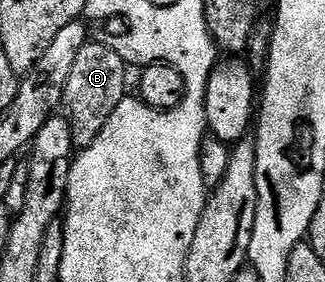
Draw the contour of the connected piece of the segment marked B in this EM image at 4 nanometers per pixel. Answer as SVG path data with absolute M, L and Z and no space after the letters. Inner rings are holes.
M89 41L83 46L81 53L77 53L77 61L73 64L73 70L69 72L69 82L65 85L62 110L69 121L76 149L93 145L101 129L105 129L105 121L113 117L113 109L125 102L126 95L123 94L127 91L128 64L123 62L114 46L103 43Z

